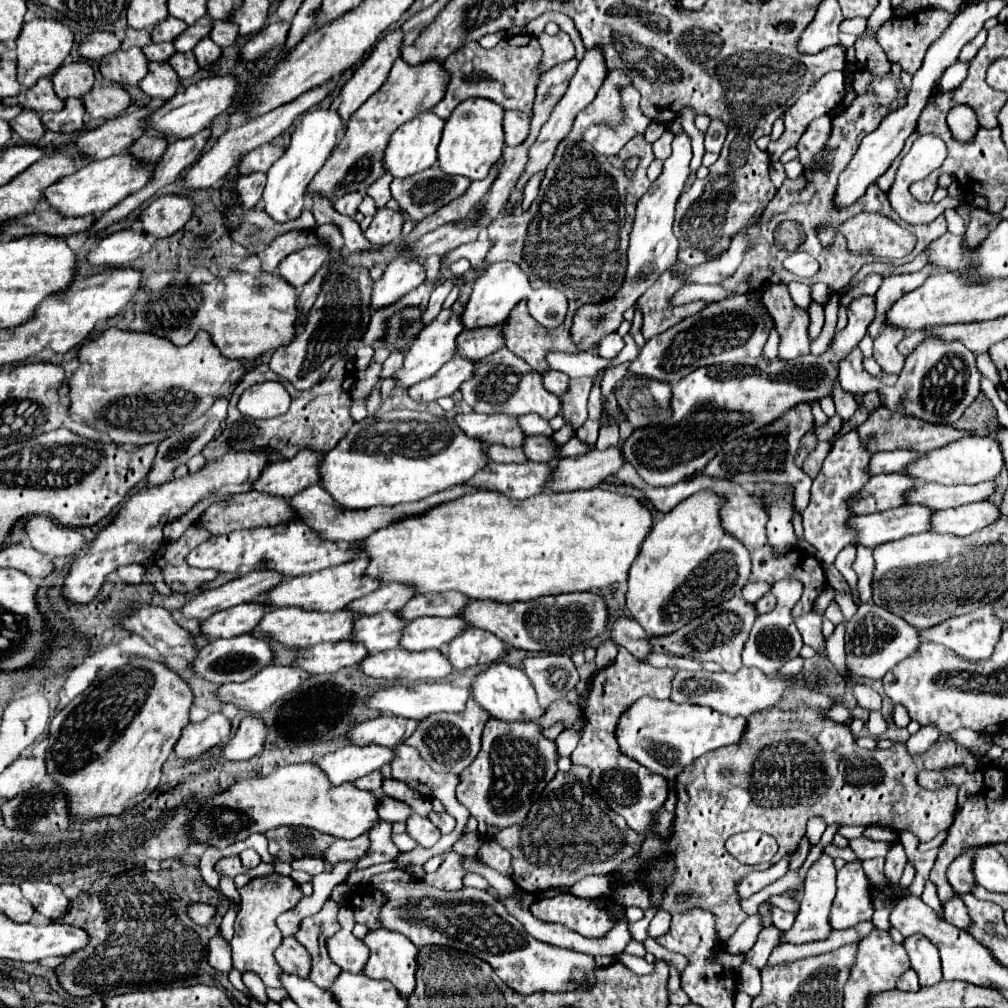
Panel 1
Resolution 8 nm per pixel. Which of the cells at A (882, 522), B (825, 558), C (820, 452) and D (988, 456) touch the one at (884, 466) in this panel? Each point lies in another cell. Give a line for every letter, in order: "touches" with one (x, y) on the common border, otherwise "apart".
A: apart
B: touches (867, 466)
C: apart
D: touches (910, 460)

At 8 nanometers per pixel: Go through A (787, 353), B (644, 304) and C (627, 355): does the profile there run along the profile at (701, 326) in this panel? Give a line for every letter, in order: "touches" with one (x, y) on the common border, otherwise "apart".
A: touches (768, 310)
B: touches (676, 323)
C: touches (636, 357)

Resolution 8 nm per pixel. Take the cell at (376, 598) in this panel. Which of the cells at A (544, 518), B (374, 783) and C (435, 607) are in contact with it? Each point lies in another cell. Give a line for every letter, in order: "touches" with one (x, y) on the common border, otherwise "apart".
A: touches (399, 583)
B: apart
C: touches (405, 603)

